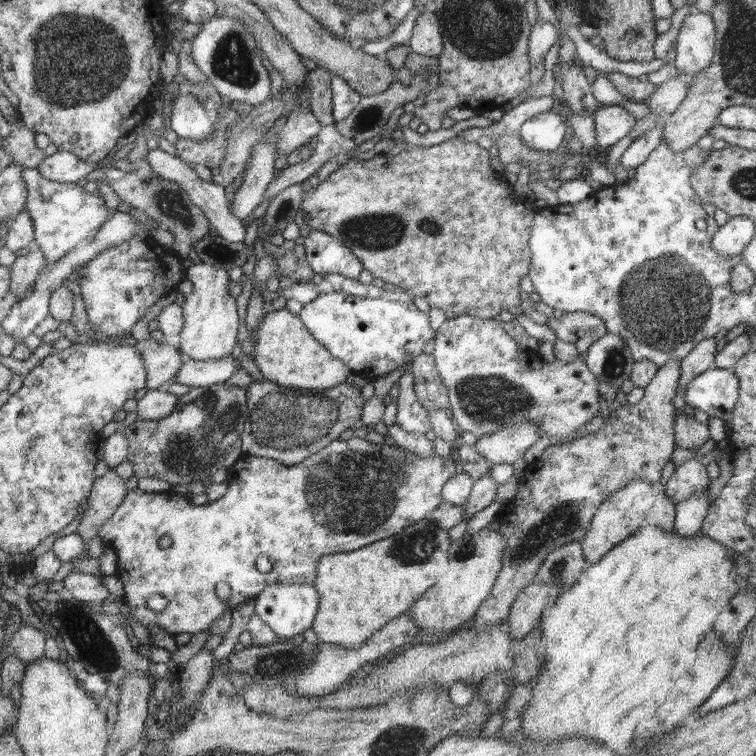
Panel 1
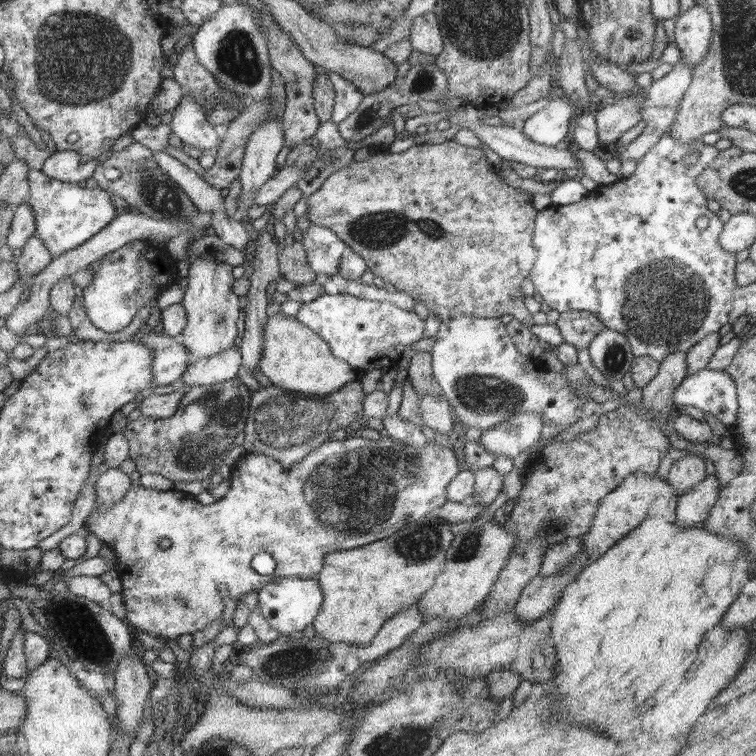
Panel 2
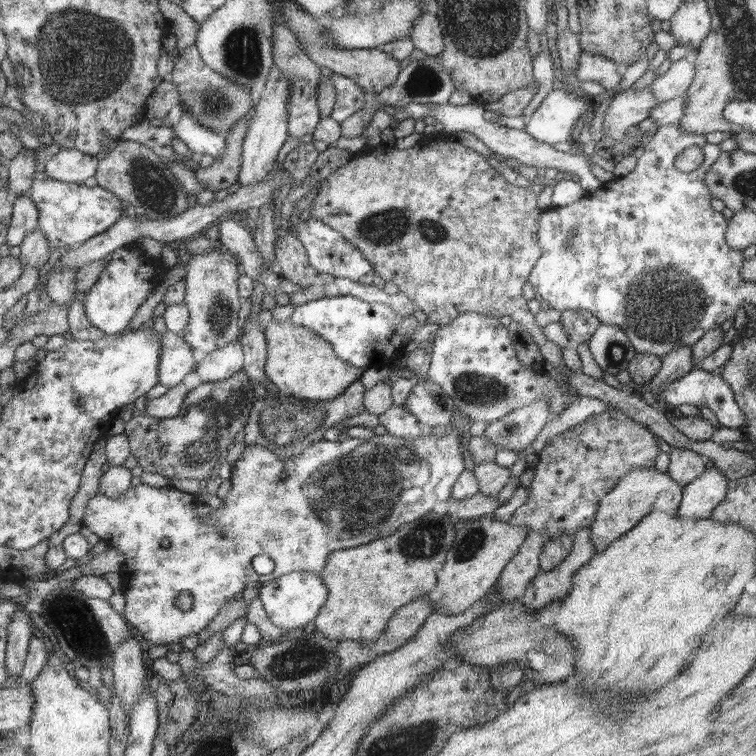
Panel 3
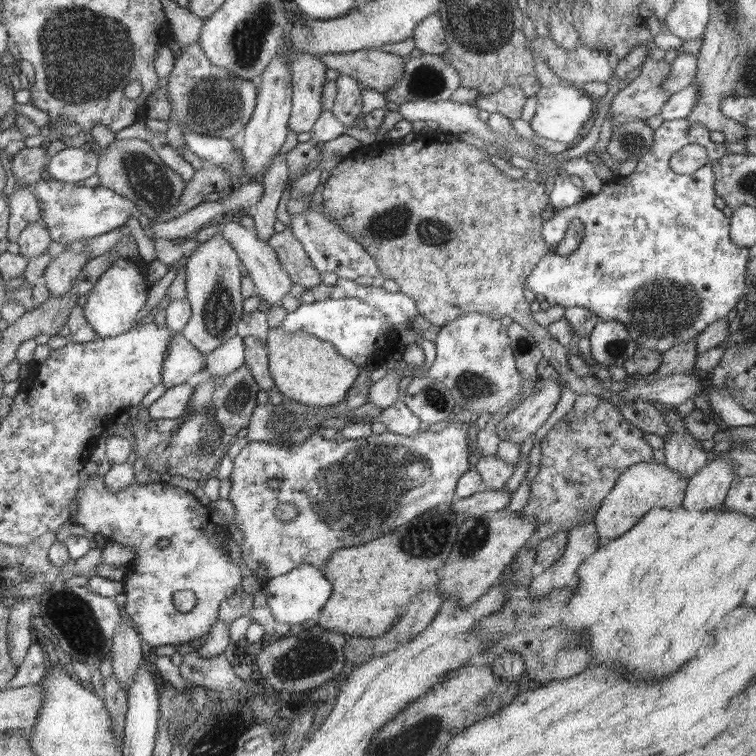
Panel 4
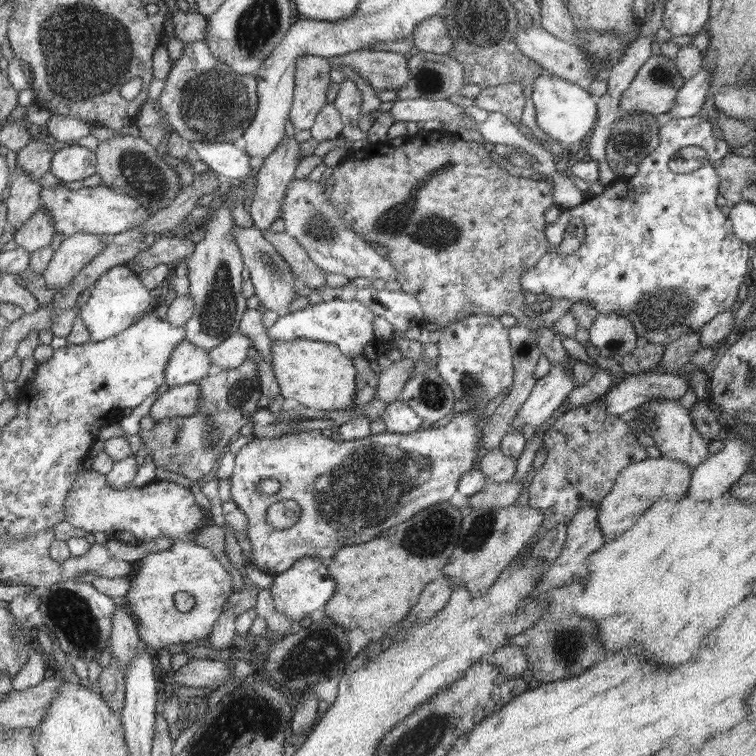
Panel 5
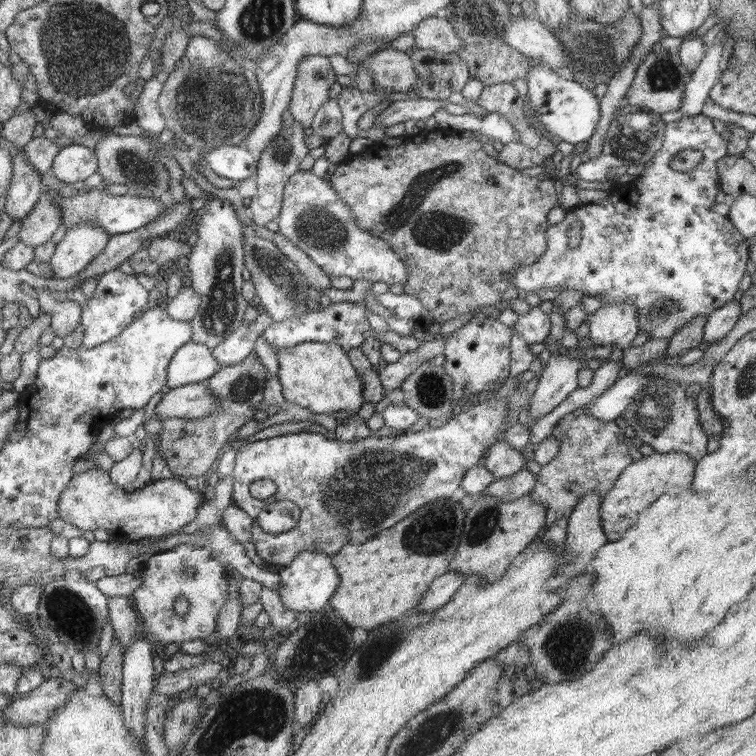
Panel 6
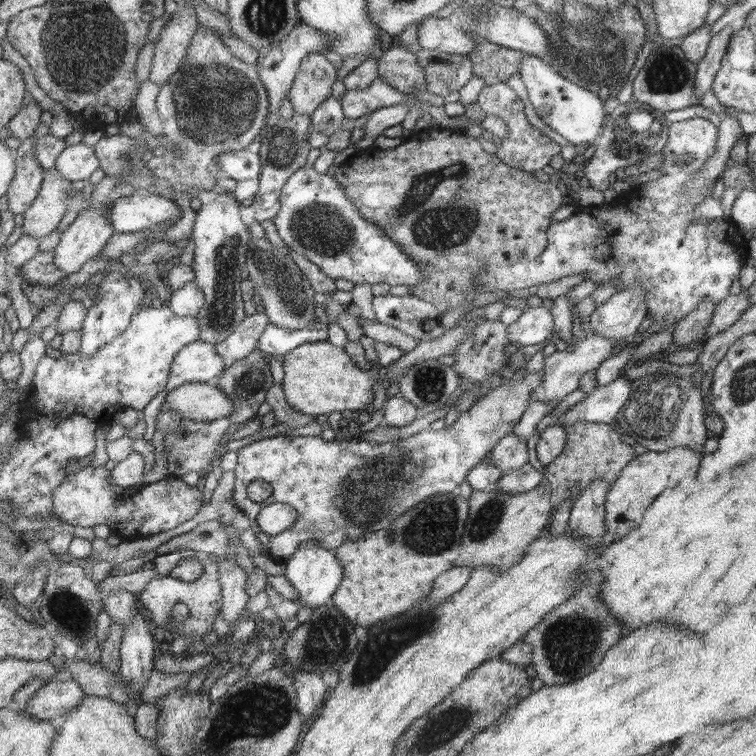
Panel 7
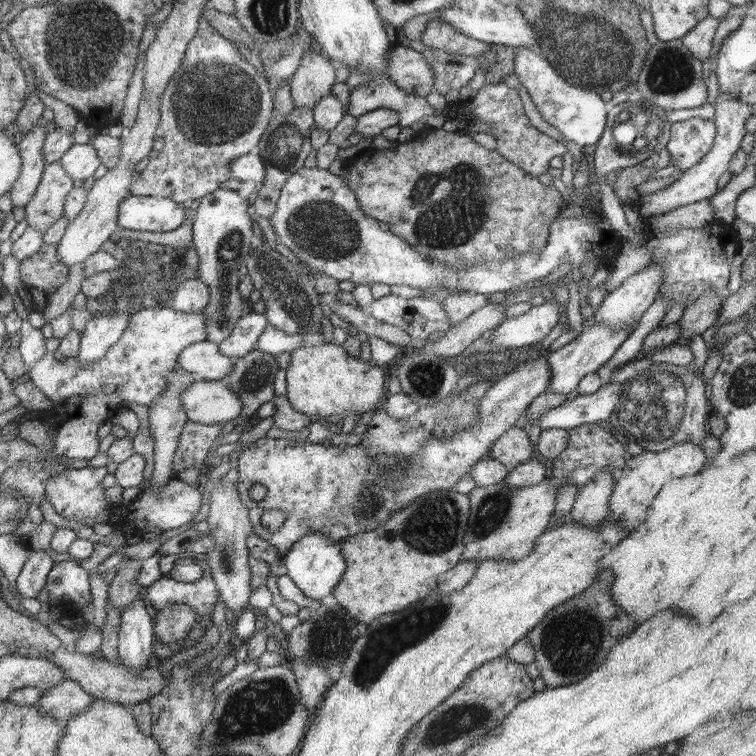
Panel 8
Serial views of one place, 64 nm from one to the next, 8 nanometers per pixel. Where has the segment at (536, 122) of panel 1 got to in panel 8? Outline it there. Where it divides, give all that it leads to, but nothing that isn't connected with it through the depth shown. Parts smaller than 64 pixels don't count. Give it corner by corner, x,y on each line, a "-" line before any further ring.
517,48
515,72
538,108
540,116
558,129
564,135
564,139
580,145
581,148
600,141
607,123
607,112
606,103
598,93
578,87
563,75
559,75
536,49

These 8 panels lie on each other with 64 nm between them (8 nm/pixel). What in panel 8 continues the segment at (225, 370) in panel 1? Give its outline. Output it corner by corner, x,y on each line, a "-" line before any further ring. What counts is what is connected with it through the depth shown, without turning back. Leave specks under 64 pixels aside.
247,312
245,317
239,319
229,337
219,344
219,351
232,359
246,356
246,353
257,348
257,340
268,323
265,313

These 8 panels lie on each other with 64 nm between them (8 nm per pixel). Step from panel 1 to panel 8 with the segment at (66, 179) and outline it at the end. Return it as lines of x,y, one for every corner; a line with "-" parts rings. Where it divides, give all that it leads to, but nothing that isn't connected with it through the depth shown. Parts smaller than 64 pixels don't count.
74,144
62,158
60,165
72,180
83,180
93,177
101,164
96,148
87,144

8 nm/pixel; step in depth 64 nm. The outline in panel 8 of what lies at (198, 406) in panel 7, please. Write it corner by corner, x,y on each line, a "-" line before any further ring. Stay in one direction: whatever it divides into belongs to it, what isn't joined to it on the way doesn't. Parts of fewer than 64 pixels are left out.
226,379
214,382
196,382
188,385
179,396
192,424
232,425
239,421
242,403
229,389

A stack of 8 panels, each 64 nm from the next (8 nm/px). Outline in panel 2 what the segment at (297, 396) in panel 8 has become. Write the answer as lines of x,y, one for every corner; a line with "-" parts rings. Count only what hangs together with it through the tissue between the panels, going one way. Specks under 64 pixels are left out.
277,313
267,319
264,330
264,344
259,369
272,385
281,386
284,390
295,393
311,394
316,398
319,396
334,394
337,390
352,381
359,380
364,372
350,366
340,358
331,353
330,345
318,336
310,327
304,326
298,319

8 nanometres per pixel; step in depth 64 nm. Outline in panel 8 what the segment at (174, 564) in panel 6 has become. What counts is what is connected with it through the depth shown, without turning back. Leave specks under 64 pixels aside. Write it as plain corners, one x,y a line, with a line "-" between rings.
178,554
164,555
161,562
160,580
143,589
142,598
147,601
151,612
166,609
173,603
187,604
198,611
198,619
204,615
213,613
214,606
218,602
219,588
212,576
211,568
206,562
206,554
197,554
204,568
204,574
196,582
178,582
169,576
169,570
174,568
174,562
178,560

